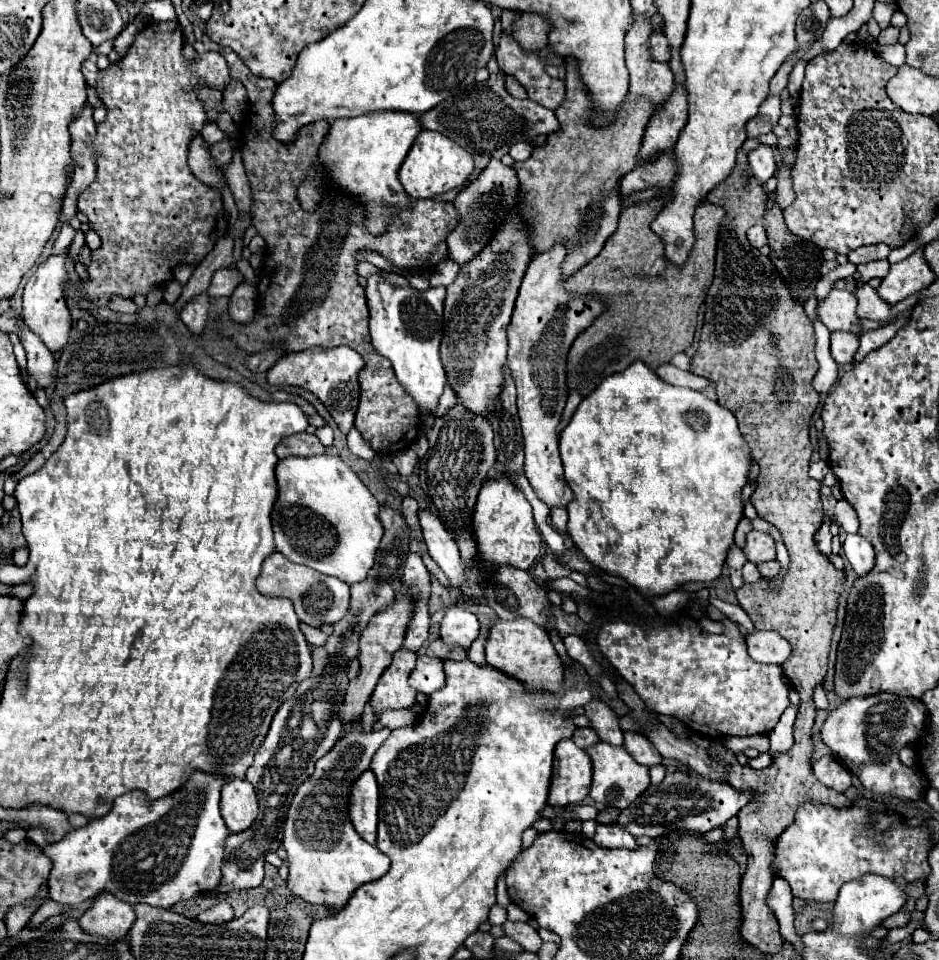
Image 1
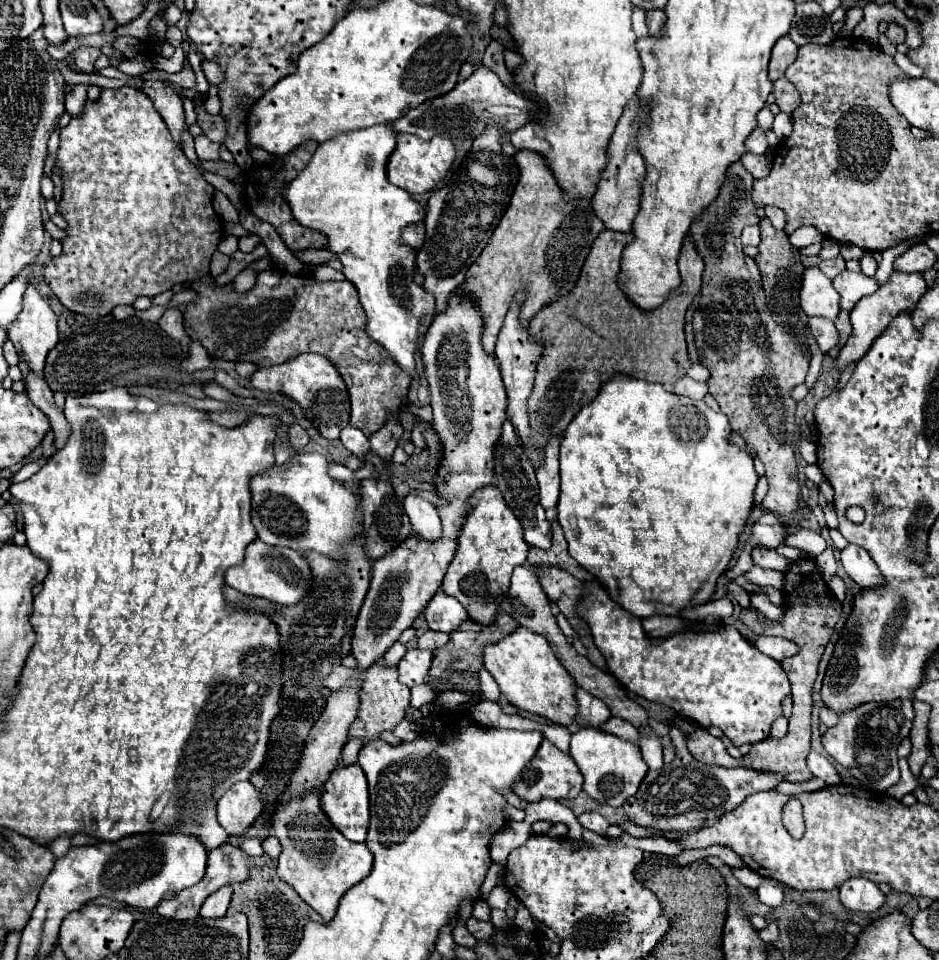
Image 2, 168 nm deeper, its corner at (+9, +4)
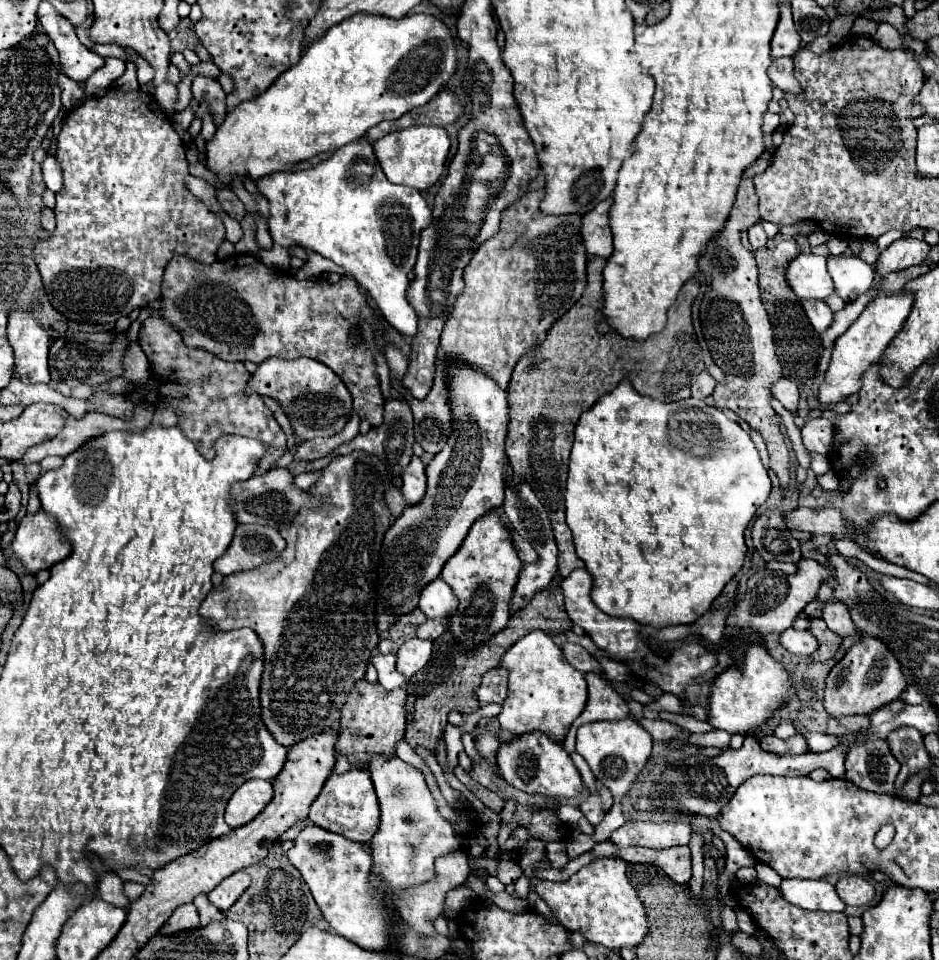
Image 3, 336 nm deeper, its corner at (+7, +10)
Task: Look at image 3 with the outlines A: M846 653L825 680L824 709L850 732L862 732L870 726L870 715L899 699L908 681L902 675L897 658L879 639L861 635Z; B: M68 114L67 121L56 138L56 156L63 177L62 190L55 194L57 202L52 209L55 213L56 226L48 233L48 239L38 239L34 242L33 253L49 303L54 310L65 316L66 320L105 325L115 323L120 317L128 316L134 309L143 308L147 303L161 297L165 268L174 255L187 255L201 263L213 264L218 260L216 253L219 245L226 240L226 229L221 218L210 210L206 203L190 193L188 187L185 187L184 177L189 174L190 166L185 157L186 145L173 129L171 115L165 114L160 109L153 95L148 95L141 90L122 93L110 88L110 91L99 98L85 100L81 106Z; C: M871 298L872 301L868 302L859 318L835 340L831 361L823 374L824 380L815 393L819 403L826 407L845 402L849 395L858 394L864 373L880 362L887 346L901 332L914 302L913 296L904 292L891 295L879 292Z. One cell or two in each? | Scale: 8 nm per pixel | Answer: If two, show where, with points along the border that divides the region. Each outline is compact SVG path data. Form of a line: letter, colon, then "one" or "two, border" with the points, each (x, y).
A: two, border (869, 716), (846, 715), (839, 720)
B: one
C: one

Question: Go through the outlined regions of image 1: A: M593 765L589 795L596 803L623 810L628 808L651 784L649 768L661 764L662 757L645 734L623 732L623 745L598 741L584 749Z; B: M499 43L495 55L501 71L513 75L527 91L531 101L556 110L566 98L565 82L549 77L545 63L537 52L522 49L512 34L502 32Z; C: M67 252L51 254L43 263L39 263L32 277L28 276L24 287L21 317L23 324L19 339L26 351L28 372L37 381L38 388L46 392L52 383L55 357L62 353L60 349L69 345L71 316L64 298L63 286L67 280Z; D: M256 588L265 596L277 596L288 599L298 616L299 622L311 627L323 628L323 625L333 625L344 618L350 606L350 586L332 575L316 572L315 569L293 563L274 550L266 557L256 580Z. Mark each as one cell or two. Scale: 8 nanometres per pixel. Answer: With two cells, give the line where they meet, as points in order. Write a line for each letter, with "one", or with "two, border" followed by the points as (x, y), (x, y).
A: two, border (623, 745), (638, 763), (648, 768)
B: one
C: two, border (23, 324), (40, 340), (56, 355)
D: one

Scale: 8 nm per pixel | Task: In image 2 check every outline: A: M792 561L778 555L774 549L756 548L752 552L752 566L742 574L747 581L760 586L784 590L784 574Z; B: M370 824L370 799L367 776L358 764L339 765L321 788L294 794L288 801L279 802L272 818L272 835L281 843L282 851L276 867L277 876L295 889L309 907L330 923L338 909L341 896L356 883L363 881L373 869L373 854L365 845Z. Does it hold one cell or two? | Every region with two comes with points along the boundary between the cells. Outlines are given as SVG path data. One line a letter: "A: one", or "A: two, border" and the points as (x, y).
A: two, border (752, 564), (754, 563), (759, 567), (774, 569), (784, 573)
B: two, border (320, 789), (319, 799), (321, 807), (330, 822), (351, 840), (364, 842)

